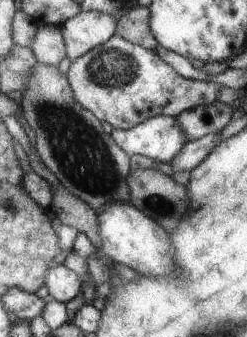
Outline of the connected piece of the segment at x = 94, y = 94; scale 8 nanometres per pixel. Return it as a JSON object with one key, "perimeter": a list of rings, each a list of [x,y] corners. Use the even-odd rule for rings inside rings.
{"perimeter":[[[114,34],[102,45],[75,59],[68,71],[73,96],[100,121],[119,130],[129,130],[154,116],[180,116],[197,105],[212,105],[221,95],[222,84],[180,76],[155,50]]]}

